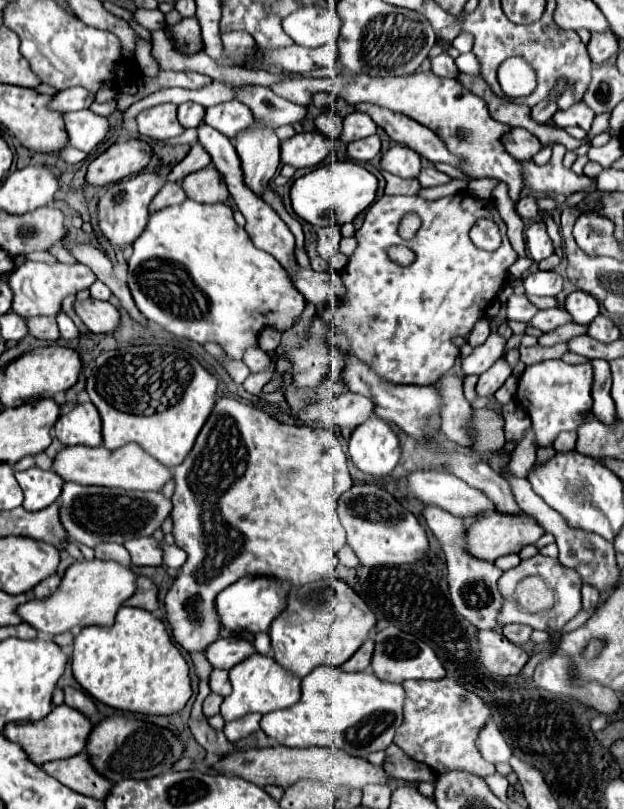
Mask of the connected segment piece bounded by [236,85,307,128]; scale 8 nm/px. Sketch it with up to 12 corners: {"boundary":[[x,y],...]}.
{"boundary":[[248,85],[236,99],[251,108],[257,122],[275,128],[295,124],[305,106]]}

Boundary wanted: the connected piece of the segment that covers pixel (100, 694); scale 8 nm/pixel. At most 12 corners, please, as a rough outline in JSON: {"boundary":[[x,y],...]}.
{"boundary":[[123,606],[75,638],[73,676],[95,700],[171,716],[189,666],[165,624]]}

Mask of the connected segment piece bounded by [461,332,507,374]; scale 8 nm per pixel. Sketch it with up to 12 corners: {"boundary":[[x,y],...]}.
{"boundary":[[493,332],[461,360],[463,374],[483,374],[503,356],[507,340]]}

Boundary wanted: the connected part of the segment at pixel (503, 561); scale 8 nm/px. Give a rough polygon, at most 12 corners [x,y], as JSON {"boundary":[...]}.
{"boundary":[[509,554],[495,560],[495,565],[507,571],[520,563],[518,554]]}

